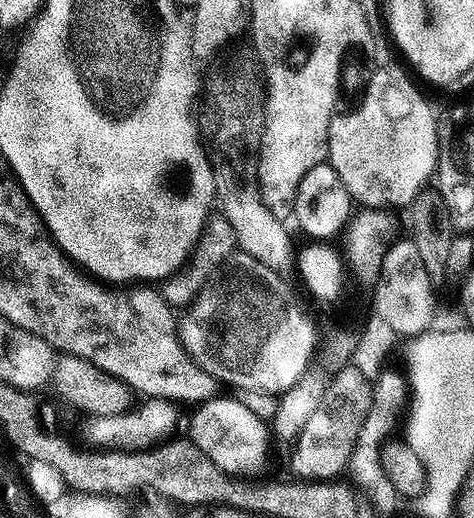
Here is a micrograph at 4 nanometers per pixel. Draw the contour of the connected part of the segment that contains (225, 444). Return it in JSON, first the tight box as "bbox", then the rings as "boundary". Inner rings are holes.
{"bbox":[189,397,270,477],"boundary":[[[217,397],[197,404],[195,411],[198,412],[190,419],[189,438],[222,471],[239,477],[254,477],[258,467],[266,463],[266,446],[270,443],[270,435],[266,432],[267,424],[256,417],[256,413],[244,409],[238,397],[224,398]]]}

